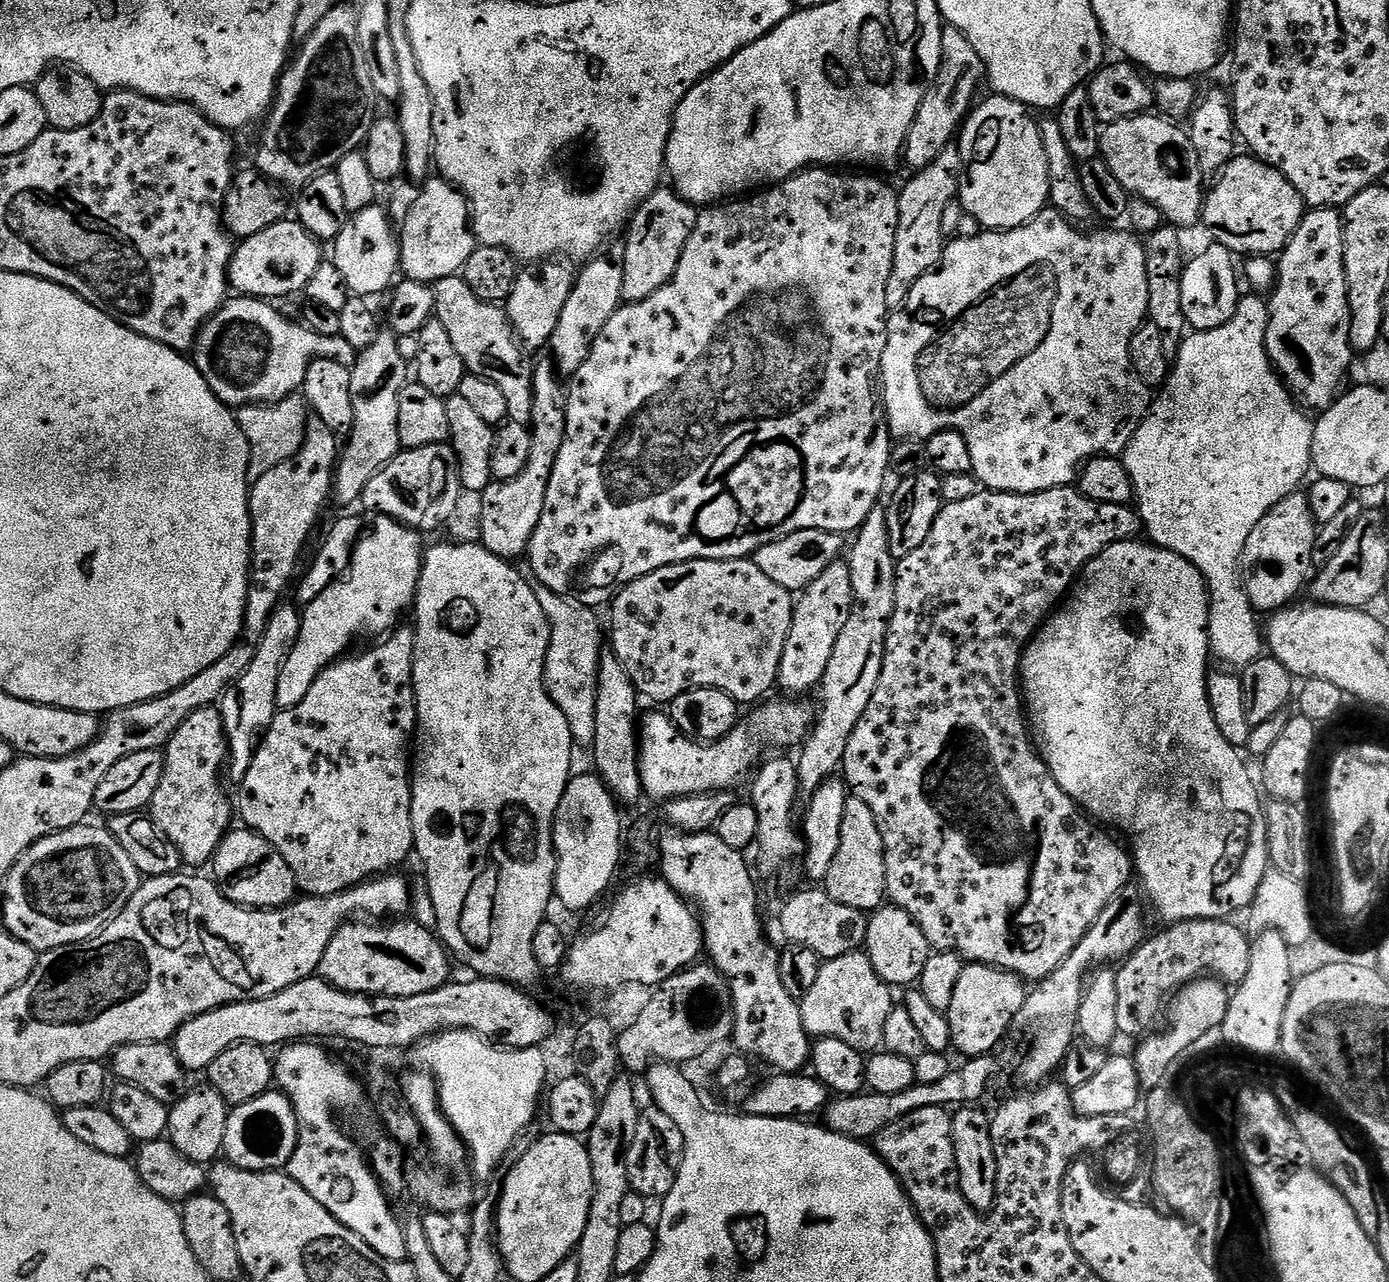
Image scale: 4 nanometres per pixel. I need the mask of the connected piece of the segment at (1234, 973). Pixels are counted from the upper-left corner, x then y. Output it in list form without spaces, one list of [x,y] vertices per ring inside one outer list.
[[[1227,919],[1223,920],[1184,920],[1181,923],[1169,924],[1167,928],[1164,928],[1162,932],[1158,933],[1157,936],[1155,934],[1149,935],[1147,939],[1145,939],[1143,944],[1140,944],[1134,951],[1130,953],[1128,959],[1123,961],[1115,969],[1116,974],[1116,986],[1118,988],[1118,998],[1120,999],[1121,1004],[1118,1006],[1118,1030],[1121,1034],[1129,1032],[1130,1035],[1136,1036],[1135,1038],[1144,1038],[1149,1035],[1157,1027],[1156,1019],[1159,1018],[1160,1015],[1165,1015],[1166,1005],[1171,1001],[1172,997],[1176,995],[1177,992],[1180,991],[1181,987],[1185,984],[1190,983],[1192,980],[1197,980],[1199,978],[1215,978],[1225,985],[1228,986],[1237,986],[1240,985],[1244,978],[1246,978],[1246,972],[1250,967],[1250,958],[1251,958],[1251,950],[1253,941],[1250,939],[1250,936],[1247,931],[1243,927],[1240,928],[1236,924],[1228,924]]]

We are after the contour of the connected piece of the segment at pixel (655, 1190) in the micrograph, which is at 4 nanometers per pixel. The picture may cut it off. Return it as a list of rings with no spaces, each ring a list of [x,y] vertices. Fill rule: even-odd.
[[[655,1106],[645,1107],[640,1114],[638,1134],[634,1134],[634,1143],[630,1145],[630,1154],[626,1158],[629,1189],[645,1198],[668,1196],[678,1178],[683,1157],[684,1131],[674,1123],[670,1114]]]

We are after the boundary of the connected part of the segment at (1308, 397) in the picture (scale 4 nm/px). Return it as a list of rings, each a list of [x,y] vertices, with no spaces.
[[[1313,208],[1305,211],[1298,230],[1278,256],[1278,275],[1275,287],[1267,297],[1268,325],[1266,350],[1272,367],[1279,372],[1292,399],[1305,410],[1323,410],[1336,401],[1345,387],[1348,367],[1354,353],[1350,342],[1350,302],[1344,265],[1344,221],[1334,208]]]

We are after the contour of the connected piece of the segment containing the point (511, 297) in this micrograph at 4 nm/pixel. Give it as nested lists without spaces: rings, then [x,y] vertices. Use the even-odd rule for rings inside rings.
[[[536,262],[517,275],[514,290],[510,290],[506,301],[508,321],[512,323],[512,330],[516,339],[525,349],[547,349],[552,342],[552,335],[558,326],[558,317],[562,315],[562,306],[566,306],[566,298],[570,298],[570,290],[574,279],[573,269],[568,269],[567,263]]]

